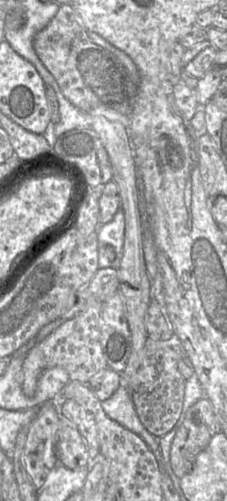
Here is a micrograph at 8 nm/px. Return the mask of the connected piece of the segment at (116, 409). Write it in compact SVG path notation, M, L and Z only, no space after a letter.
M120 384L110 398L101 401L101 406L105 414L111 420L117 422L143 439L154 454L160 473L160 464L155 452L159 451L159 440L161 437L156 437L149 433L140 422L127 387Z

